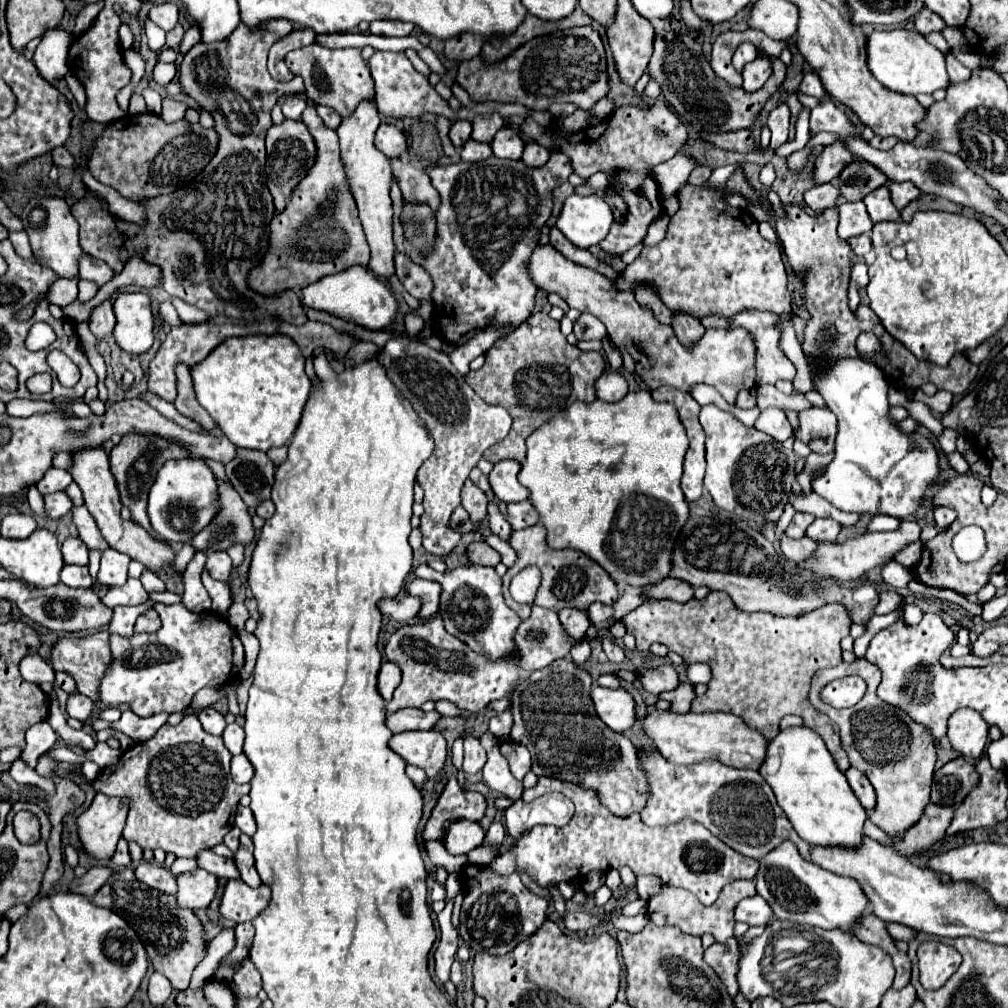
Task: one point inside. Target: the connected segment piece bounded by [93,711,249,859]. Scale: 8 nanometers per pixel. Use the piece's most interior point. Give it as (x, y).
(182, 796)

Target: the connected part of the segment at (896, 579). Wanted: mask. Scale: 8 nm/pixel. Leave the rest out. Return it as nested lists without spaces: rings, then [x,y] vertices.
[[[893,559],[887,563],[887,567],[881,569],[881,577],[883,577],[883,583],[887,583],[889,587],[899,591],[909,585],[909,581],[913,579],[913,571],[909,571],[905,565],[901,565]]]

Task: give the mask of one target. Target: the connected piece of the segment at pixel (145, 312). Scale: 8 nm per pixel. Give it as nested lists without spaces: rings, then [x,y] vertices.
[[[121,293],[113,301],[117,317],[113,335],[117,345],[133,355],[141,355],[153,345],[153,311],[145,293]]]

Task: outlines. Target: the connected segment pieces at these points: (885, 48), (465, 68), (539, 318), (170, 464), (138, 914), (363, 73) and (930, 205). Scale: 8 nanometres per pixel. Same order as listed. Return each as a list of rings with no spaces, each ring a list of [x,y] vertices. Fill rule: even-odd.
[[[869,31],[867,37],[867,59],[869,69],[879,83],[887,89],[903,93],[903,95],[919,95],[933,93],[937,89],[949,87],[949,75],[945,69],[943,53],[925,41],[925,37],[917,31]]]
[[[591,25],[535,37],[491,67],[483,65],[479,57],[463,61],[457,81],[473,101],[521,103],[533,111],[545,111],[553,103],[573,103],[591,109],[597,99],[609,93],[605,47]]]
[[[533,313],[517,331],[497,341],[485,353],[485,365],[479,371],[469,371],[465,383],[489,405],[501,405],[513,417],[509,435],[491,445],[483,459],[499,463],[503,459],[525,459],[525,439],[549,421],[553,415],[567,409],[573,401],[595,401],[595,379],[605,371],[605,361],[601,353],[581,351],[567,343],[559,331],[559,321],[551,319],[547,313]]]
[[[195,457],[195,459],[171,459],[171,461],[167,461],[159,469],[157,479],[155,479],[155,483],[149,491],[147,513],[149,513],[149,519],[151,519],[153,533],[159,539],[165,539],[171,545],[179,547],[189,537],[185,533],[177,533],[169,525],[169,517],[171,517],[169,507],[173,507],[173,505],[183,505],[183,507],[189,507],[189,509],[195,511],[195,531],[205,529],[213,521],[213,515],[217,515],[217,511],[221,511],[219,499],[217,499],[217,479],[215,479],[215,473],[211,471],[211,467],[207,465],[207,459]]]
[[[127,867],[119,869],[119,873],[113,875],[109,883],[105,883],[95,893],[93,903],[121,915],[141,937],[155,971],[163,973],[173,983],[175,989],[187,989],[193,969],[205,957],[203,925],[193,911],[177,907],[175,895],[165,895],[151,887],[147,887],[145,891],[145,883],[137,881],[133,871]]]
[[[317,43],[291,51],[287,57],[287,67],[303,77],[305,93],[313,103],[333,107],[341,117],[353,113],[353,109],[363,99],[373,99],[373,79],[369,75],[369,67],[361,59],[361,49],[327,49]]]
[[[921,193],[917,201],[909,203],[903,211],[901,211],[901,219],[905,223],[909,223],[909,219],[913,219],[915,211],[927,211],[927,209],[935,209],[935,211],[947,211],[947,213],[961,213],[961,205],[949,201],[949,199],[941,199],[939,195],[929,195],[929,193]]]

